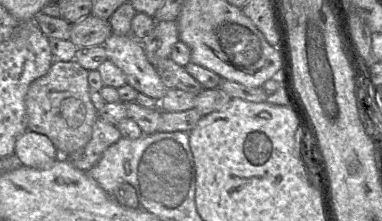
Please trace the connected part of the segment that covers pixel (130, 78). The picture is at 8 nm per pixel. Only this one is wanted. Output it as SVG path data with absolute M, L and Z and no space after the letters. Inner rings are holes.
M111 34L103 47L108 60L124 73L127 84L157 101L163 98L167 88L148 60L141 40L132 35Z

